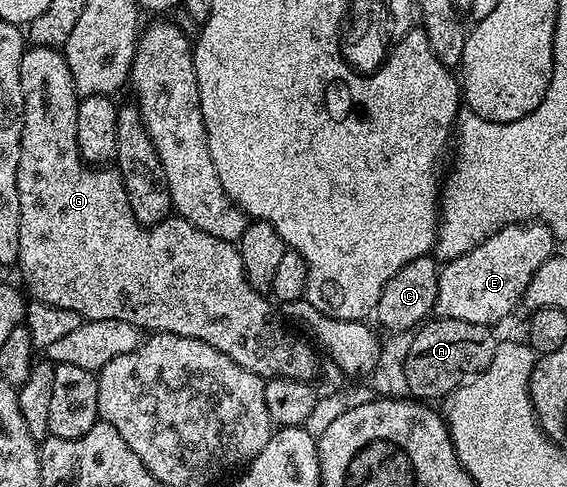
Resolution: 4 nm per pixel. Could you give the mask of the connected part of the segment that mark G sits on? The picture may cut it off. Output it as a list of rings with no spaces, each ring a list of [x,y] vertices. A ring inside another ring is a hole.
[[[31,45],[23,49],[20,60],[20,88],[22,89],[22,139],[20,140],[20,164],[16,172],[16,184],[20,196],[20,252],[16,266],[17,269],[22,269],[22,278],[27,286],[25,289],[27,291],[30,289],[37,301],[52,304],[56,308],[68,308],[68,312],[76,312],[87,322],[124,320],[124,324],[137,326],[142,332],[199,338],[204,340],[204,344],[212,344],[212,348],[224,352],[224,356],[236,360],[240,368],[248,368],[248,372],[260,376],[263,380],[291,378],[313,383],[314,377],[318,374],[319,358],[315,347],[305,337],[299,336],[293,329],[288,328],[287,323],[280,317],[275,303],[267,295],[256,292],[256,288],[248,284],[244,264],[240,260],[240,252],[235,243],[225,242],[216,236],[208,236],[208,232],[196,228],[188,220],[177,216],[168,217],[155,226],[141,226],[128,204],[128,192],[124,192],[124,180],[119,176],[117,169],[95,168],[82,161],[80,148],[76,144],[76,112],[80,95],[74,88],[72,72],[68,72],[65,53],[53,46]]]

